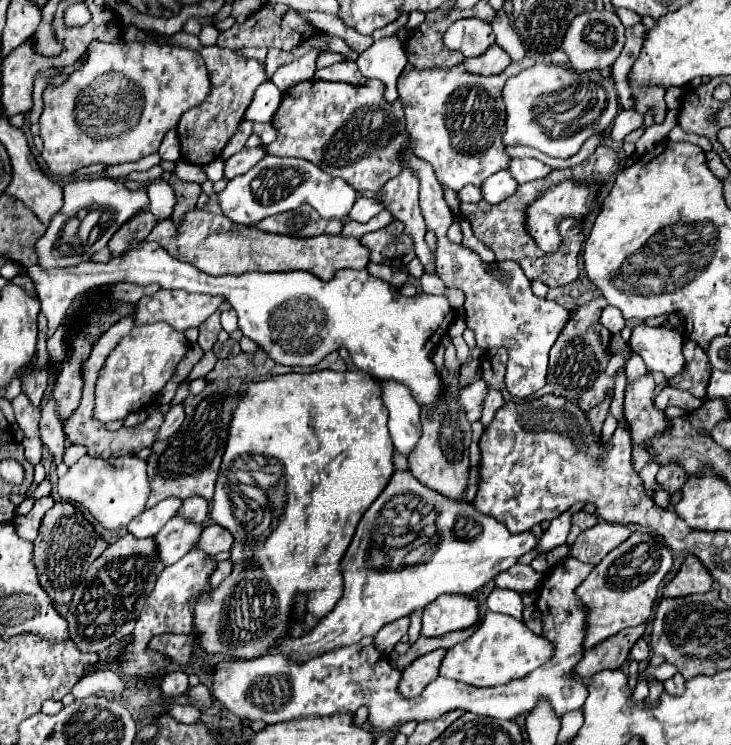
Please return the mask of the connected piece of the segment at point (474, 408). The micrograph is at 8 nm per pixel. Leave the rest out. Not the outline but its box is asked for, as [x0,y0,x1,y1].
[457,380,489,422]

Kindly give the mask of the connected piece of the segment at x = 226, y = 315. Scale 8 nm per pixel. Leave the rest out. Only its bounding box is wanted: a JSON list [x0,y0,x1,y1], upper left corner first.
[221,310,237,334]

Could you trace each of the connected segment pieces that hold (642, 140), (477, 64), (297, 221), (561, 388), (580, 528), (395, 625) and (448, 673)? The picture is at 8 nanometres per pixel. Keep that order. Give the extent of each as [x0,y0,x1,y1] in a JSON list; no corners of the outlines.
[[635,109,679,156],[463,44,509,74],[255,204,343,238],[535,296,613,412],[567,512,599,544],[375,616,411,656],[439,612,555,686]]

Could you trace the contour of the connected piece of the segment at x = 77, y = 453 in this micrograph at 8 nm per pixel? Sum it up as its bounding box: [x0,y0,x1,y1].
[63,444,86,467]

